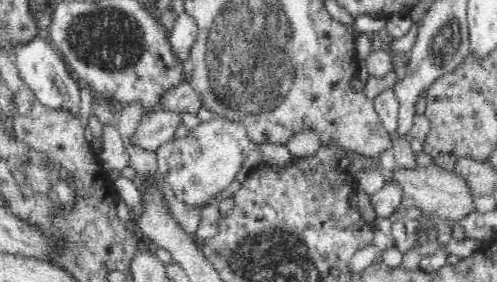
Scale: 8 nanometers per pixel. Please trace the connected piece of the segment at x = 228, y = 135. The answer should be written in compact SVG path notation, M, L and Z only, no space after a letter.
M211 116L189 130L183 138L173 138L162 144L155 153L155 164L173 196L191 206L205 206L223 188L231 186L251 152L253 142L243 124L221 116Z

